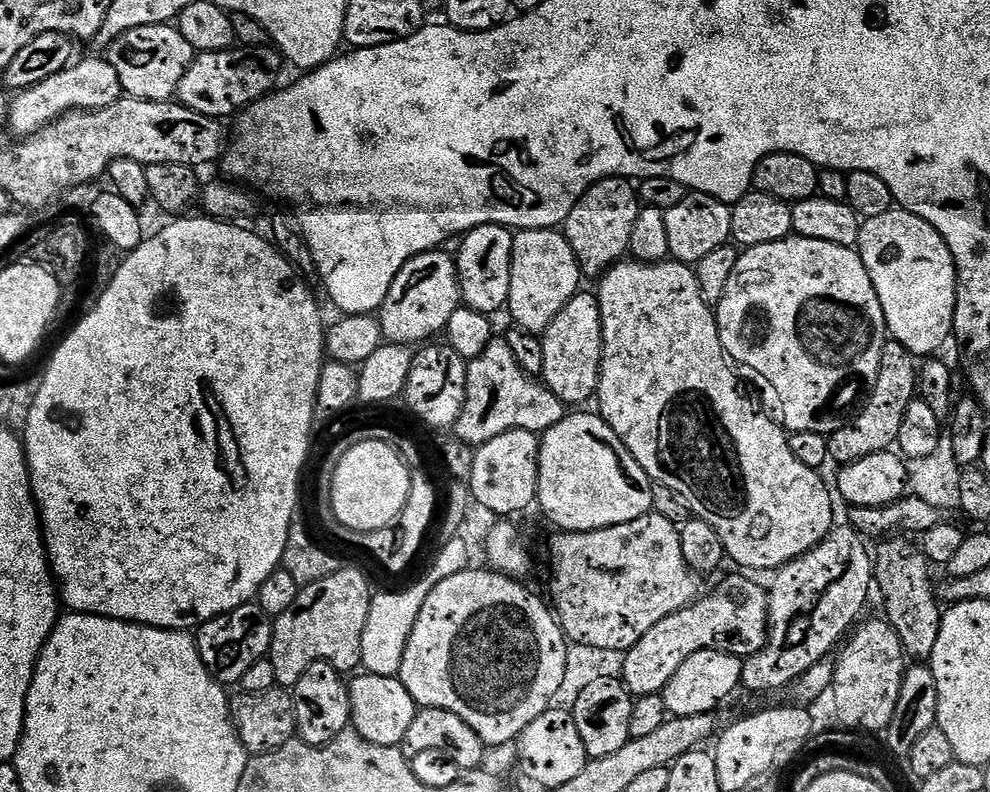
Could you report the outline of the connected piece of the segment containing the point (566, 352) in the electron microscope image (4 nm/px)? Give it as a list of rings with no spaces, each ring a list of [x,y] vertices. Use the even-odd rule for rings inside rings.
[[[591,291],[580,292],[584,300],[573,296],[576,304],[570,302],[549,322],[542,333],[540,360],[544,363],[544,384],[551,395],[566,406],[587,405],[588,388],[592,388],[592,372],[596,372],[596,308],[588,297]]]

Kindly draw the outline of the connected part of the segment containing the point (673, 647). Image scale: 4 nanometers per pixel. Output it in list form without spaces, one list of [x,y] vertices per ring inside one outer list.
[[[736,580],[728,592],[715,590],[650,628],[640,642],[627,649],[620,670],[622,682],[633,697],[659,695],[672,677],[681,673],[684,662],[692,660],[694,652],[717,648],[745,658],[762,651],[767,636],[768,592],[752,580]]]

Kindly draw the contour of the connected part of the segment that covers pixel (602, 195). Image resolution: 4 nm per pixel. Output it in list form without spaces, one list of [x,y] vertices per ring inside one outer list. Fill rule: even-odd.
[[[601,180],[588,189],[587,194],[578,201],[574,210],[565,218],[562,235],[572,247],[573,254],[583,271],[603,273],[612,268],[629,251],[631,231],[639,218],[642,202],[627,180]]]

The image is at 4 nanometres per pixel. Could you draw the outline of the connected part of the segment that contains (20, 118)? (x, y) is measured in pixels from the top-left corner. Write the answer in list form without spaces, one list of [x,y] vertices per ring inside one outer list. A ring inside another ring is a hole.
[[[88,56],[77,68],[70,66],[62,71],[55,72],[54,75],[48,76],[46,80],[36,83],[34,87],[21,89],[18,93],[15,93],[8,103],[6,130],[13,135],[13,139],[24,139],[40,132],[45,126],[58,120],[67,111],[96,111],[108,108],[118,99],[119,85],[117,80],[117,72],[114,71],[112,64],[105,57],[102,59],[96,56]]]

